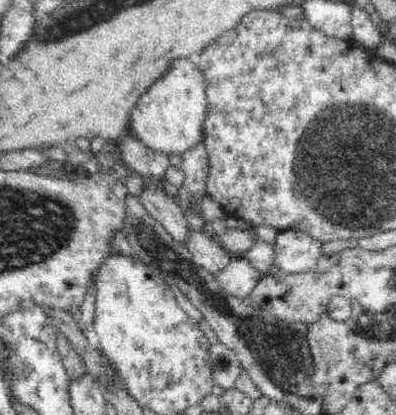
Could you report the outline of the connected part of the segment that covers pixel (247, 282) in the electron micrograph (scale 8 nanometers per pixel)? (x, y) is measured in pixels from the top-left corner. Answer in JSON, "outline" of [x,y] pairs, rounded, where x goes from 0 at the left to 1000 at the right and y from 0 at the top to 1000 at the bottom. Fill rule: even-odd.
{"outline":[[[621,619],[591,624],[548,663],[548,684],[593,716],[614,720],[644,696],[664,660]]]}

